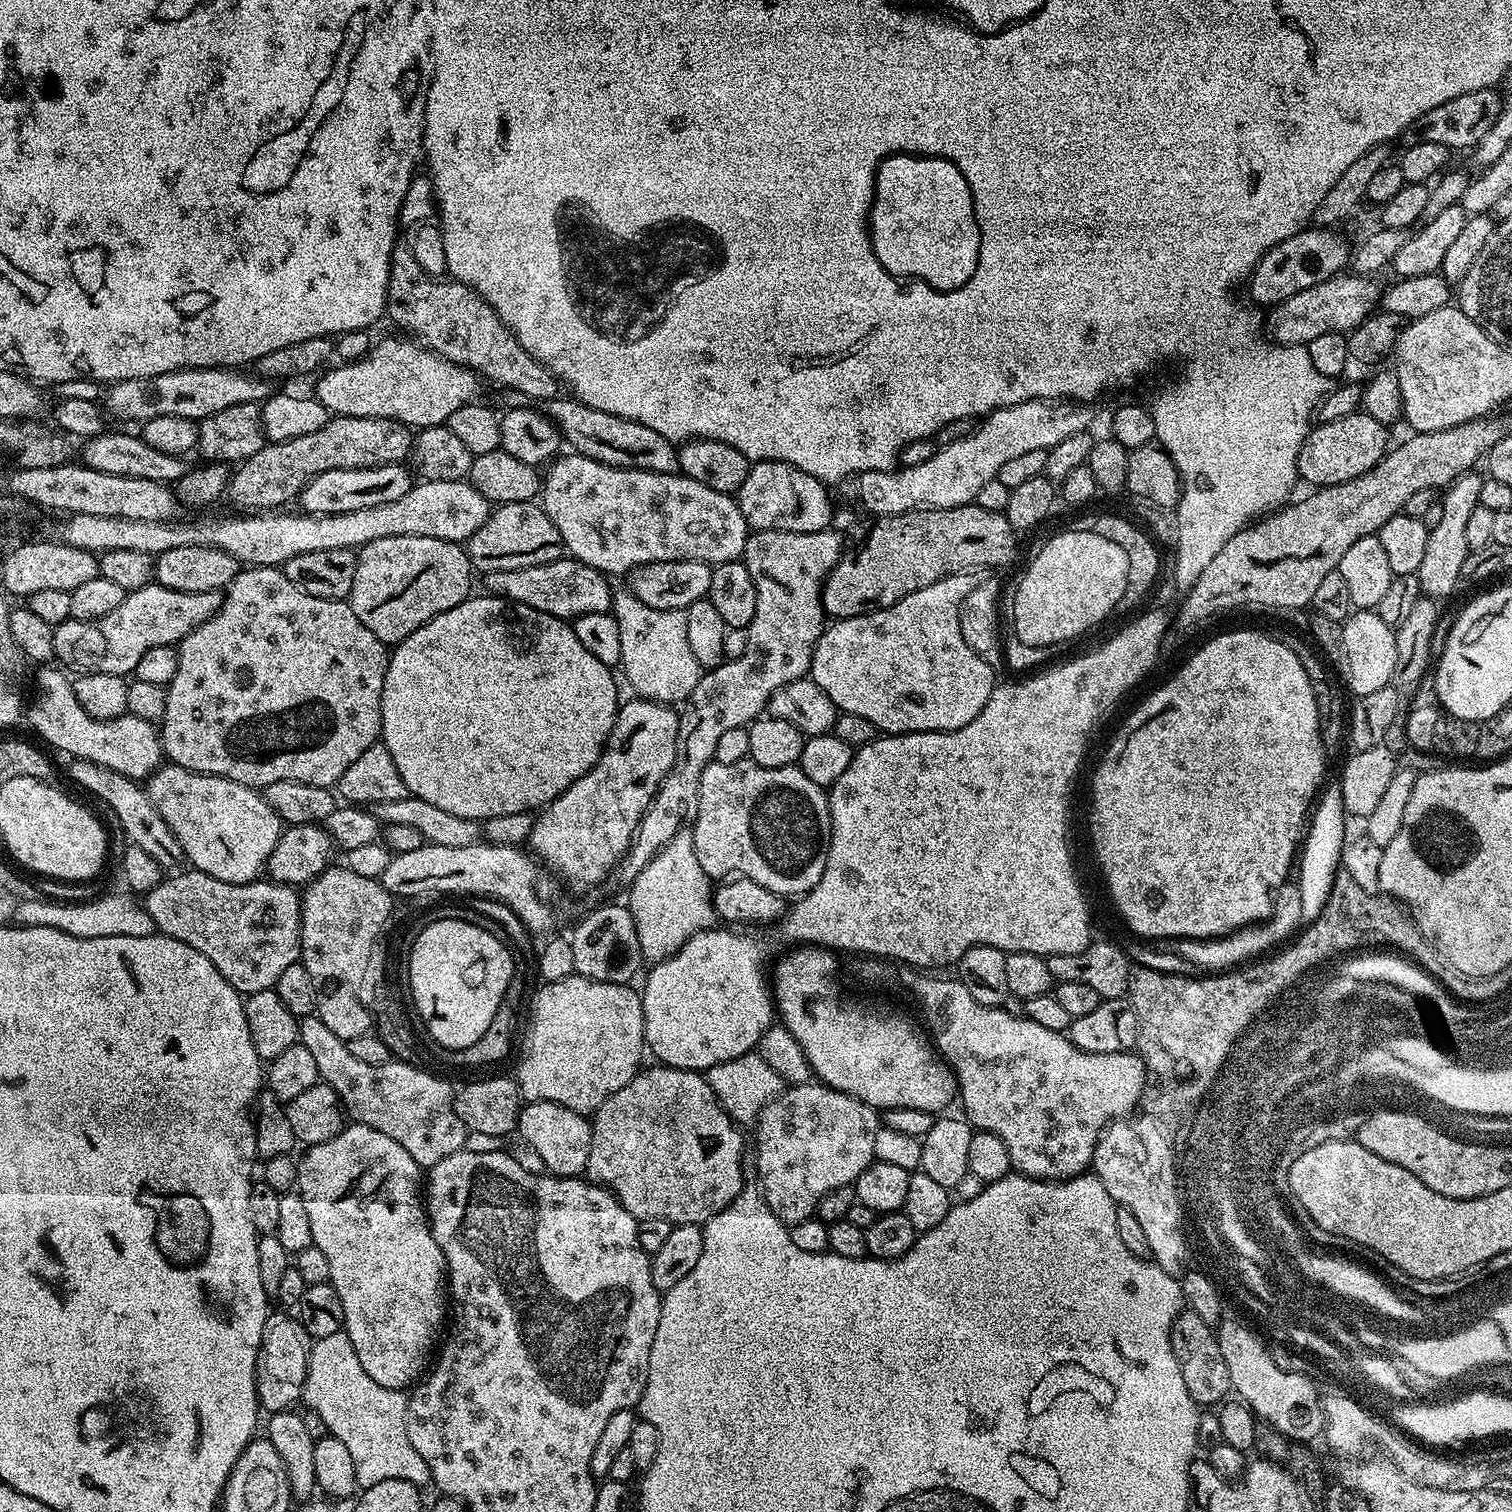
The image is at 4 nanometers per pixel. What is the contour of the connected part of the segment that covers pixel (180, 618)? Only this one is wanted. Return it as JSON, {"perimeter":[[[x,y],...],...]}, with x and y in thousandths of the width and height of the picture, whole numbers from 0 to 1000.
{"perimeter":[[[103,385],[83,394],[82,397],[73,406],[64,410],[42,410],[34,416],[36,436],[42,441],[51,442],[50,444],[66,445],[84,448],[89,445],[94,433],[102,427],[118,427],[134,411],[146,403],[148,392],[121,392],[112,390]]]}

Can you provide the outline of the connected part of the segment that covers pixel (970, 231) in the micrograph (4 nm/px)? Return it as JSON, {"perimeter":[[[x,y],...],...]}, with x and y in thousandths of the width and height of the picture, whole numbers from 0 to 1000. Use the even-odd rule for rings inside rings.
{"perimeter":[[[586,106],[579,112],[577,138],[575,140],[577,167],[590,183],[607,184],[621,193],[630,193],[638,188],[646,177],[648,167],[648,150],[646,148],[641,121],[632,110],[611,106]]]}

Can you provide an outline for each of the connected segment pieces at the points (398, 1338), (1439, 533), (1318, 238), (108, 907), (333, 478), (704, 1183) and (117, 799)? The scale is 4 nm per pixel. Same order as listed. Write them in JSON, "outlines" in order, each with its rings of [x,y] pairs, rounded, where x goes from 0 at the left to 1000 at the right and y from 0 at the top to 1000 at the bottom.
{"outlines":[[[[233,743],[221,753],[218,753],[218,755],[206,757],[202,762],[204,763],[197,767],[197,788],[202,792],[206,792],[204,794],[205,811],[208,815],[208,822],[212,825],[213,829],[216,829],[216,833],[218,835],[219,851],[224,856],[224,858],[226,858],[227,880],[230,882],[231,888],[237,896],[237,901],[239,901],[239,906],[242,906],[242,909],[245,909],[245,911],[247,911],[250,917],[269,919],[274,916],[284,904],[283,894],[286,891],[289,891],[295,876],[295,837],[292,827],[286,815],[286,810],[283,809],[283,805],[279,798],[279,773],[274,769],[274,766],[271,766],[271,763],[269,763],[269,761],[266,761],[266,758],[263,758],[263,755],[261,755],[261,753],[255,753],[255,750],[241,743]]],[[[977,312],[970,312],[954,325],[952,331],[954,343],[952,348],[944,351],[943,356],[943,366],[940,369],[938,377],[939,391],[942,395],[953,396],[958,394],[963,389],[963,385],[967,382],[967,373],[972,366],[970,361],[970,345],[973,338],[979,332],[981,314]]],[[[866,149],[862,153],[845,160],[845,163],[839,165],[839,167],[831,175],[831,178],[824,188],[826,194],[828,195],[827,200],[831,202],[834,202],[833,201],[843,202],[851,197],[858,194],[858,192],[864,192],[872,187],[877,187],[881,183],[887,182],[893,175],[893,163],[892,164],[888,157],[883,156],[884,155],[883,153],[877,151]]],[[[69,593],[67,595],[58,595],[56,598],[36,598],[34,594],[28,596],[15,596],[10,599],[8,606],[11,612],[22,614],[22,612],[30,612],[36,615],[41,615],[44,618],[49,618],[49,620],[67,620],[70,617],[73,619],[94,619],[103,616],[103,610],[99,607],[95,600],[85,598],[82,593]]],[[[267,306],[234,311],[218,311],[208,315],[198,325],[197,333],[202,339],[207,341],[229,340],[231,337],[240,337],[241,335],[250,335],[252,332],[261,332],[272,323],[273,319],[273,313]]],[[[441,705],[433,706],[424,706],[419,714],[414,718],[411,718],[411,721],[403,724],[403,726],[401,726],[401,729],[398,729],[398,731],[394,733],[390,741],[392,755],[390,755],[390,766],[389,767],[388,778],[390,781],[405,788],[411,798],[422,808],[427,806],[440,806],[446,811],[448,810],[465,811],[468,809],[470,804],[475,803],[480,798],[483,798],[485,795],[485,792],[488,792],[489,788],[493,785],[493,780],[492,780],[492,751],[489,749],[491,748],[488,745],[487,741],[482,738],[478,728],[472,724],[472,721],[470,721],[468,714],[462,708]]],[[[48,501],[44,504],[46,515],[49,518],[54,519],[57,523],[62,524],[77,539],[80,549],[85,553],[84,555],[87,558],[94,560],[94,562],[97,562],[97,565],[99,565],[99,567],[102,567],[102,570],[104,570],[109,575],[118,575],[122,571],[122,563],[118,554],[114,551],[112,546],[110,546],[107,538],[104,538],[104,536],[101,532],[97,523],[89,515],[73,511],[61,503]]]]}

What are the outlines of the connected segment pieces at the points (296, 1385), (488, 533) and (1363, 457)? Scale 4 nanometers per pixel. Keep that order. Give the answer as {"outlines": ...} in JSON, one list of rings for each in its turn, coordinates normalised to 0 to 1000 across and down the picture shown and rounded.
{"outlines":[[[[189,868],[183,868],[178,868],[169,901],[170,927],[179,935],[192,932],[194,930],[193,929],[200,924],[204,895],[206,889],[206,884],[202,882],[196,871]]],[[[337,332],[326,335],[322,345],[308,358],[310,370],[315,379],[322,380],[329,377],[345,377],[348,374],[358,374],[374,367],[372,353],[364,345],[356,333]]],[[[897,271],[882,279],[871,280],[862,291],[858,300],[857,313],[865,321],[879,323],[883,320],[890,320],[901,313],[903,313],[919,298],[919,284],[914,279],[906,276],[902,272]]]]}

